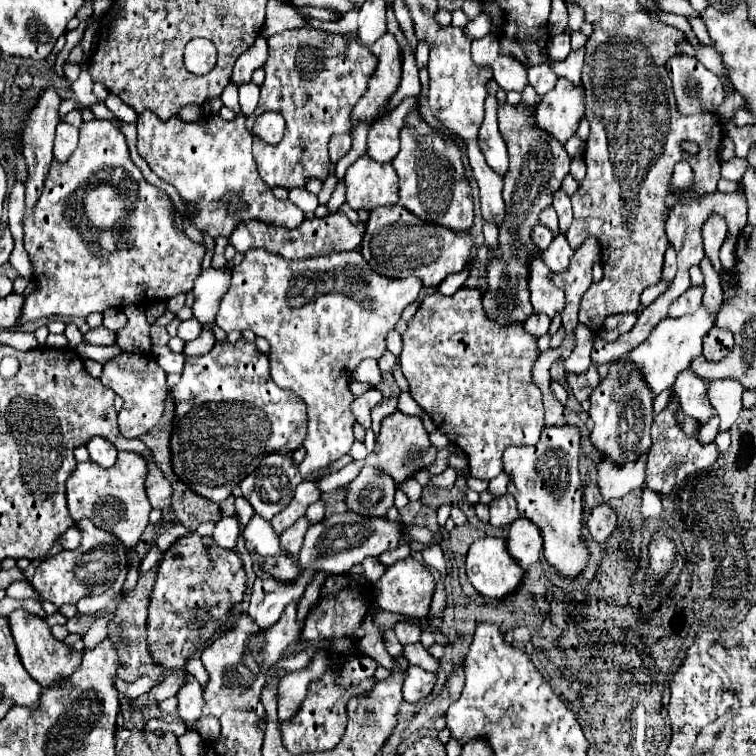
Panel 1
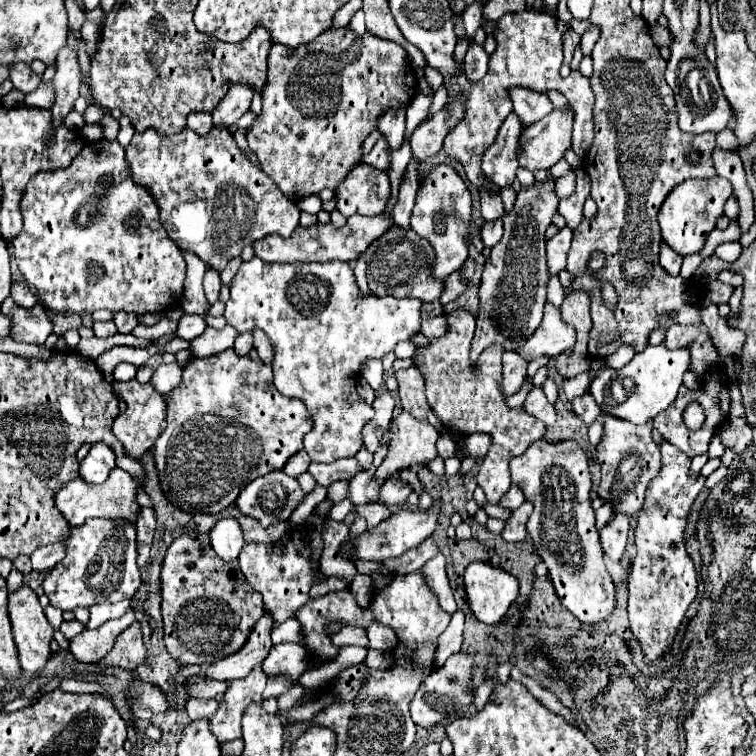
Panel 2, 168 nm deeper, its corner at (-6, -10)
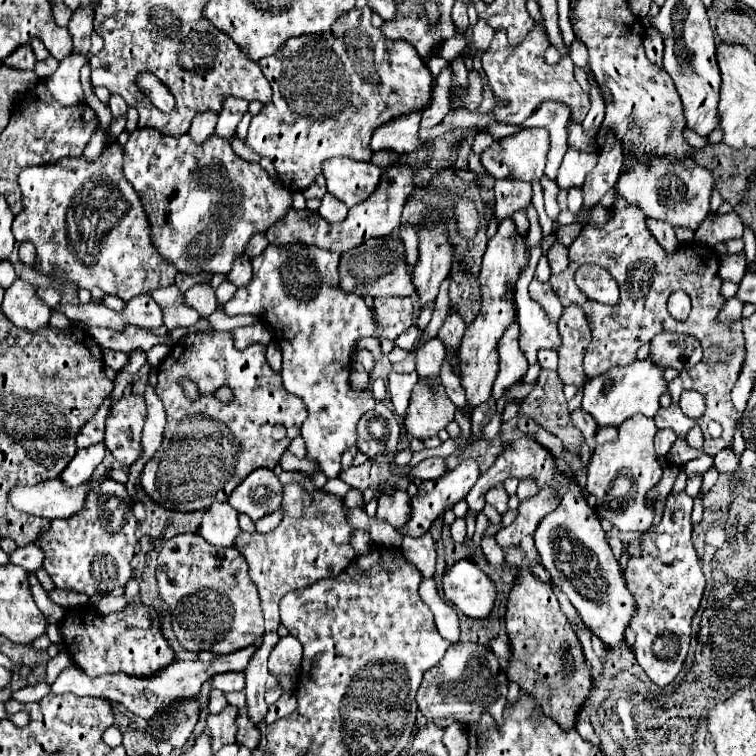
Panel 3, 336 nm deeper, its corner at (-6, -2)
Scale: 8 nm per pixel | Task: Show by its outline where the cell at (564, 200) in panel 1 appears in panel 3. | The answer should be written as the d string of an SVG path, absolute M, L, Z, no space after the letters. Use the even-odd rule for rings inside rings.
M569 188L567 190L567 206L571 212L579 212L583 206L583 190L581 188Z

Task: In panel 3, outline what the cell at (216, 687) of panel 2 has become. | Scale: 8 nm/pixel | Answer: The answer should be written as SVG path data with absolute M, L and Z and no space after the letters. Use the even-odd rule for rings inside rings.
M225 672L225 674L213 676L211 680L213 680L213 688L219 688L219 690L223 690L223 692L243 690L243 686L245 686L243 672Z

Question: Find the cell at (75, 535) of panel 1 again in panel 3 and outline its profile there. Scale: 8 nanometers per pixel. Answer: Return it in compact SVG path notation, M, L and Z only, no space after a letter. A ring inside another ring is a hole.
M35 544L17 548L17 550L9 556L11 564L23 566L27 572L37 572L37 570L43 566L43 558L45 558L43 550L39 550L39 546L35 546Z

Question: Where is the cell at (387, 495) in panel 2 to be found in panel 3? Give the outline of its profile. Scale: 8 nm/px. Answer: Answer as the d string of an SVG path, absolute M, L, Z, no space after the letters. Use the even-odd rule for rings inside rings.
M429 458L419 462L417 466L411 468L411 472L407 474L409 482L413 480L431 480L431 478L439 478L445 474L445 462L443 458Z

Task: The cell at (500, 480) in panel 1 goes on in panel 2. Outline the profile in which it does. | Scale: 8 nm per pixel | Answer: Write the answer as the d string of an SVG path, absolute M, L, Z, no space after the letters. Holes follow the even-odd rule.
M511 484L509 492L503 496L503 502L501 502L501 506L505 506L505 508L511 508L511 510L517 510L517 508L519 508L523 502L525 502L525 498L523 498L523 492L519 490L519 486Z

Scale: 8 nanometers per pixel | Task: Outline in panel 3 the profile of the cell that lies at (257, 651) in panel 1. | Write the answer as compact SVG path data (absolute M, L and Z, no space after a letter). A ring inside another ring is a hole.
M227 706L225 710L221 710L219 714L209 714L207 716L207 726L209 732L213 736L213 750L219 750L225 744L233 744L235 736L237 736L237 716L239 710L237 706Z

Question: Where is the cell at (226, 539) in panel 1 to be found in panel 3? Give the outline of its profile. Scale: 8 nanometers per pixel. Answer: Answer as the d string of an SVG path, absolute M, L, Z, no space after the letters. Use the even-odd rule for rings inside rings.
M213 502L205 510L199 534L211 546L231 548L235 544L235 538L241 534L237 518L239 518L239 512L231 508L229 502Z

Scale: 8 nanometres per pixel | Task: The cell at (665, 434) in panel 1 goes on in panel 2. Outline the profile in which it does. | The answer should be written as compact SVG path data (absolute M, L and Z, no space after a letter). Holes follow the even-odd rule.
M661 444L661 472L647 490L647 506L639 512L635 546L637 556L629 572L629 624L641 644L645 664L653 664L671 652L673 640L685 618L689 604L697 596L697 572L691 556L685 552L685 526L697 494L705 486L705 478L689 470L691 460L671 446Z

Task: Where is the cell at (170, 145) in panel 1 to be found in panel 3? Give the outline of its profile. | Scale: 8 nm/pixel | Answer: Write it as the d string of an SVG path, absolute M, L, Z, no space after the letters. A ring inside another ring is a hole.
M137 128L131 132L123 150L123 172L139 192L145 212L149 214L151 238L159 254L163 254L169 262L175 264L179 272L185 274L227 274L235 256L243 254L249 238L283 220L283 216L293 206L293 194L283 188L281 182L271 180L271 176L257 162L239 158L231 150L231 144L217 134L209 136L203 144L195 144L189 134L173 138L151 128Z

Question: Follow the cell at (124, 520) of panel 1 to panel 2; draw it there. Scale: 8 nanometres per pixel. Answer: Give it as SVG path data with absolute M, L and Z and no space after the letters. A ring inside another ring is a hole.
M113 468L103 484L87 486L85 482L81 482L81 478L67 482L55 494L55 508L71 526L81 526L87 518L131 518L131 522L135 522L139 512L139 506L135 502L135 492L137 492L137 482L125 470Z

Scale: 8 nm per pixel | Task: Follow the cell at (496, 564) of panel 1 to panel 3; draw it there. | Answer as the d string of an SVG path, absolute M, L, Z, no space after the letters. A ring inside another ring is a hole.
M459 560L443 574L445 600L465 616L487 618L495 606L495 582L471 560Z

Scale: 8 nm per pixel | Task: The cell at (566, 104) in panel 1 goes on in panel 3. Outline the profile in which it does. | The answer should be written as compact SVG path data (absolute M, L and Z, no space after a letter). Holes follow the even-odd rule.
M521 128L513 136L507 136L503 140L495 140L481 154L481 164L495 180L509 176L509 178L517 178L523 182L531 182L531 180L539 180L543 176L545 158L547 158L547 130Z

